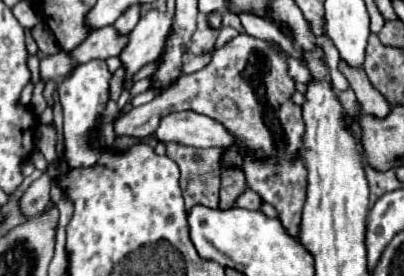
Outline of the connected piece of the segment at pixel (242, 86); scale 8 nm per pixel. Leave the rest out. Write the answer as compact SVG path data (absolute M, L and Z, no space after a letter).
M240 33L236 39L212 53L212 61L192 73L180 77L154 101L134 107L126 115L116 117L116 137L150 137L162 117L174 111L196 111L220 121L242 145L256 151L256 157L244 159L246 183L266 203L274 205L280 213L282 225L290 235L298 237L302 207L306 201L306 167L302 161L302 107L292 101L296 91L294 79L288 73L286 53L276 49L272 41L262 41L252 35Z

